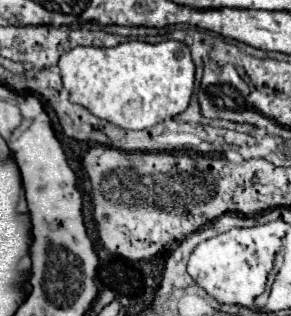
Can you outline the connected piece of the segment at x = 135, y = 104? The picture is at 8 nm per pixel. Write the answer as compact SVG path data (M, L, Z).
M128 40L114 48L78 46L66 52L58 66L72 102L124 130L150 128L184 112L190 104L196 80L190 50L178 40L160 44Z

